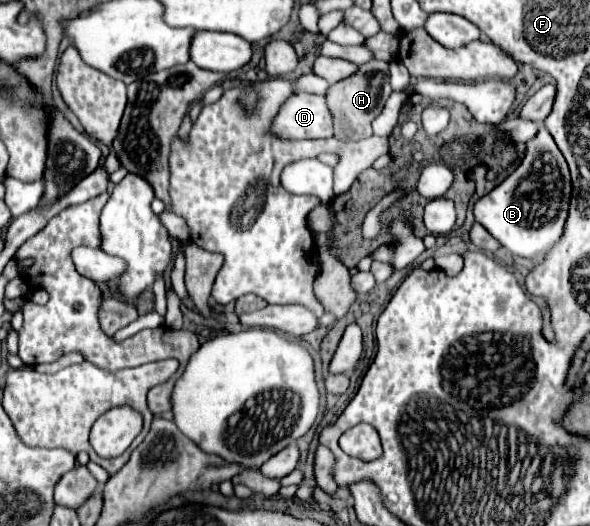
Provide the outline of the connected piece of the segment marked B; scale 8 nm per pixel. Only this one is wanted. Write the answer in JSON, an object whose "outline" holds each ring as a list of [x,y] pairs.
{"outline":[[[543,125],[537,137],[525,145],[527,149],[521,165],[475,203],[473,215],[507,251],[519,257],[537,259],[543,257],[563,233],[571,199],[571,177],[565,157]]]}

